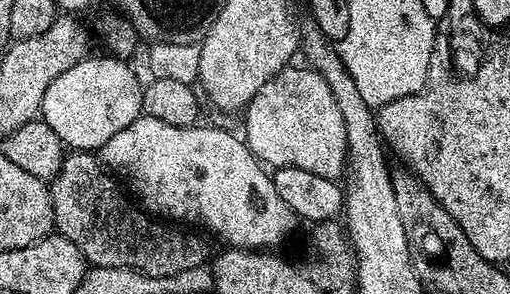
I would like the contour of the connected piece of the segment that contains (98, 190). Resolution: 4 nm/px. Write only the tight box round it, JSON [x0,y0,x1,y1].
[49,152,208,276]

